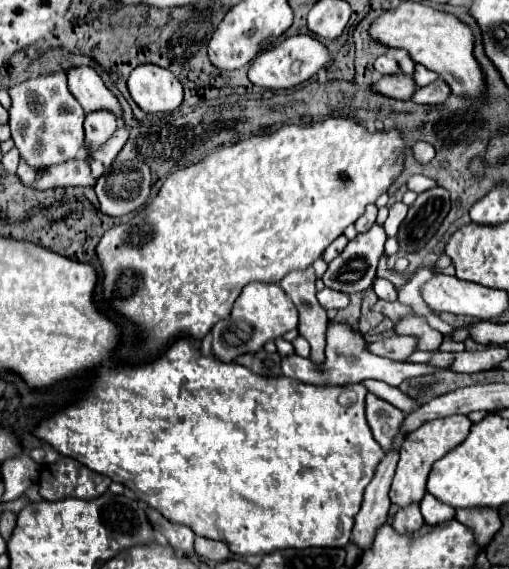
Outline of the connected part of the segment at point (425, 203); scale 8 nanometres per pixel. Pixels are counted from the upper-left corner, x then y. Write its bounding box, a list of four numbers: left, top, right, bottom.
[399,186,451,254]

